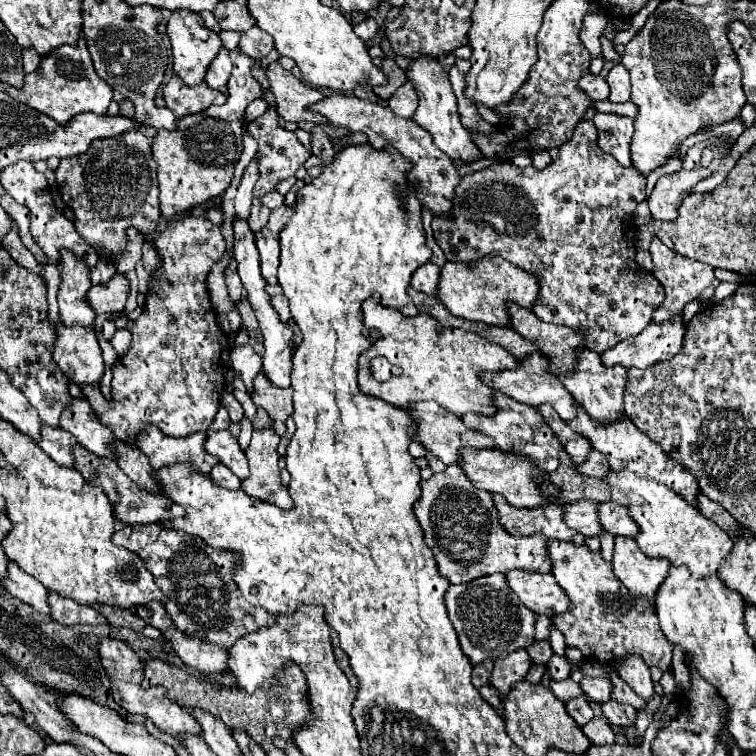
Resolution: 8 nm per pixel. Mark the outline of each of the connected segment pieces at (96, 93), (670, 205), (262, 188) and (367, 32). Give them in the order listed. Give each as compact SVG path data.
M84 38L78 40L78 46L60 46L58 50L44 56L40 70L28 74L24 78L22 88L10 86L6 92L14 100L20 100L22 104L28 104L38 112L44 112L56 122L62 122L62 126L66 126L66 122L70 122L74 114L82 114L82 112L106 114L114 96L112 86L106 84L102 78L98 78L98 74L94 72L92 58L90 52L86 50Z
M704 166L660 176L648 198L652 216L656 220L674 220L678 216L678 206L680 206L684 194L688 190L692 190L692 186L696 182L700 182L708 176L710 176L710 170Z
M266 110L264 116L256 118L254 122L248 124L248 132L250 136L258 142L258 154L256 154L256 160L258 160L258 170L260 170L260 178L254 186L254 194L258 196L264 196L268 192L272 192L276 188L278 182L282 182L284 178L288 176L294 176L296 170L306 162L306 158L310 156L310 152L298 142L296 134L294 132L288 132L280 126L280 116L276 110Z
M366 18L364 22L360 22L360 24L354 26L354 32L356 32L356 36L360 36L364 42L372 40L372 38L378 34L376 20L374 20L374 18Z

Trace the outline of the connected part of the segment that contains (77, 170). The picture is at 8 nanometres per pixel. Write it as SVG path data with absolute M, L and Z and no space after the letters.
M142 126L140 130L130 130L116 138L96 138L84 154L60 160L60 166L56 170L56 182L60 186L62 200L74 212L74 226L78 234L90 246L96 248L98 256L120 258L128 246L128 234L126 234L128 228L136 228L144 238L156 232L160 220L160 208L158 208L160 190L156 182L156 162L150 154L150 142L154 134L156 134L154 128Z

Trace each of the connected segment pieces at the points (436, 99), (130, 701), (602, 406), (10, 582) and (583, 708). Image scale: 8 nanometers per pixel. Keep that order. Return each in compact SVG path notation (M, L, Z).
M416 58L408 70L408 78L412 80L418 94L418 108L414 114L414 122L418 122L424 130L428 130L434 138L434 144L458 164L474 164L482 158L482 152L474 144L470 132L460 124L460 116L456 110L456 96L452 92L448 72L438 64L436 58Z
M106 638L98 644L98 652L102 658L102 666L108 674L114 700L122 708L126 708L130 714L142 714L142 716L150 718L160 732L170 734L174 738L182 738L182 734L198 734L198 736L202 734L202 730L198 730L198 722L194 722L192 714L166 696L166 688L142 688L140 682L144 678L144 666L142 666L140 658L136 656L136 652L126 642Z
M582 350L578 356L578 370L572 376L558 376L562 384L570 390L570 394L582 404L582 408L590 414L592 422L598 422L600 426L606 426L610 422L618 422L618 418L624 418L624 392L628 382L628 370L622 366L604 366L600 360L600 354L594 350Z
M14 562L8 564L8 578L2 582L2 586L14 598L20 598L22 602L30 604L34 610L42 614L50 614L50 604L46 602L48 590L38 580L34 580L30 574L20 570Z
M584 696L570 698L566 702L566 710L568 710L568 714L574 718L574 722L578 726L584 726L586 722L590 722L594 718L594 712L592 712L592 708L590 708L590 704L588 704L588 700Z

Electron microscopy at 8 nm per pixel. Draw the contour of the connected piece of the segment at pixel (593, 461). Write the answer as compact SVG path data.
M592 450L588 460L582 466L578 466L578 470L582 470L582 474L592 478L606 478L606 474L610 472L610 464L606 462L604 454L598 454L596 450Z

